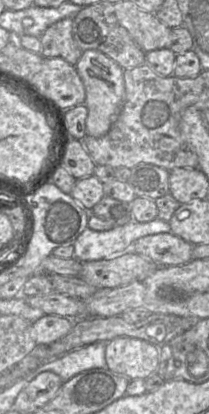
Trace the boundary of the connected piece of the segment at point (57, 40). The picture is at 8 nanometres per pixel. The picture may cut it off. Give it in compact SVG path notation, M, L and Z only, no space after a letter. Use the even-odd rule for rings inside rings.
M64 18L49 26L40 37L43 58L61 57L71 65L76 65L82 50L73 38L73 18Z

